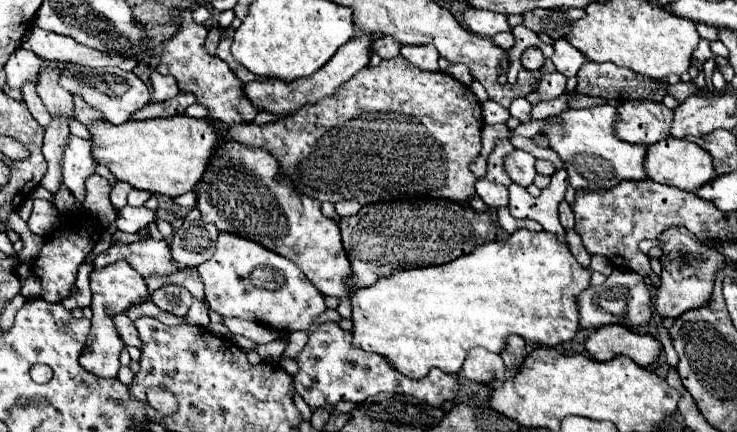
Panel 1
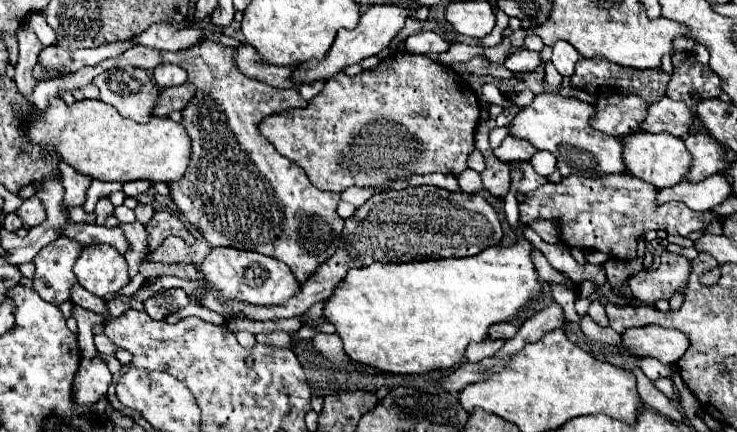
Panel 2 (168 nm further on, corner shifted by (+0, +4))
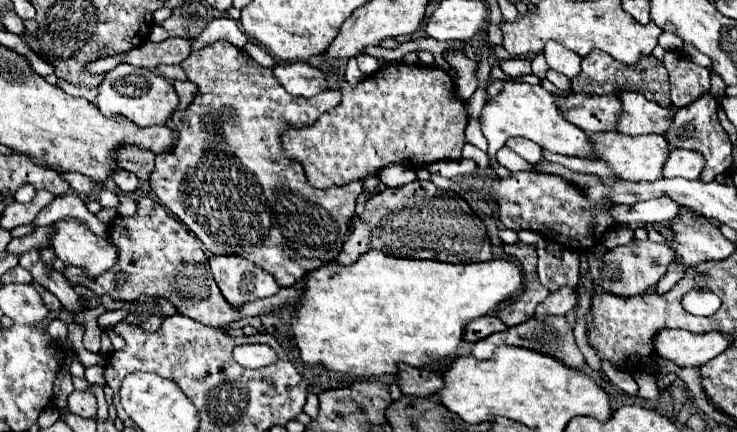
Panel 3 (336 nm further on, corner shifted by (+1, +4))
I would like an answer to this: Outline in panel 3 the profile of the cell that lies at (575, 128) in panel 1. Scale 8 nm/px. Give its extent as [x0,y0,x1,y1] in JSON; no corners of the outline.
[481,80,599,160]

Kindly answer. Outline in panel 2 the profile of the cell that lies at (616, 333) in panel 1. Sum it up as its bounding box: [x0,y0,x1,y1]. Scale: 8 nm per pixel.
[622,326,690,364]

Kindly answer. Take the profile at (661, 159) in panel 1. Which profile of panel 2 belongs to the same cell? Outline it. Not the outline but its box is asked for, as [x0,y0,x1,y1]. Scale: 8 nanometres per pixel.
[622,132,692,188]

